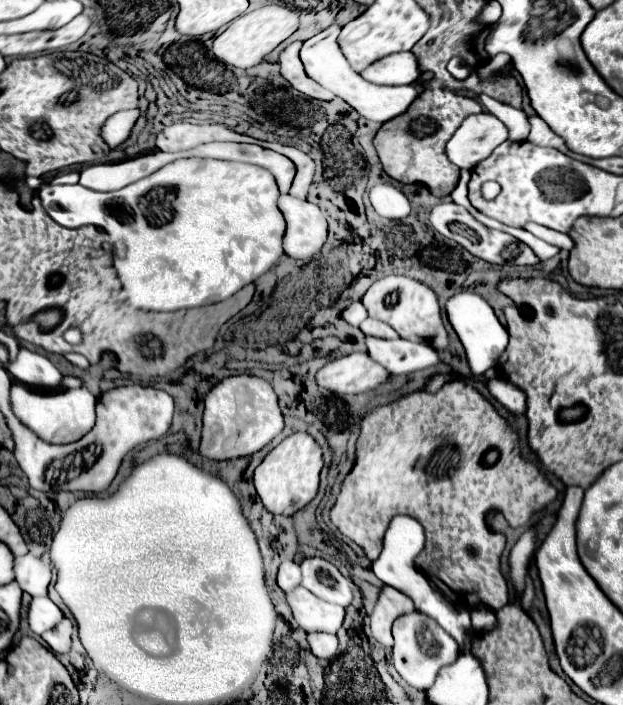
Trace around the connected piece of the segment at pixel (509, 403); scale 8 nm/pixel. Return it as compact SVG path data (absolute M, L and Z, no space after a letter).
M504 378L488 380L488 390L510 412L514 412L514 414L524 414L526 412L524 392L520 392L520 388L516 388L514 384L508 384L508 380L504 380Z

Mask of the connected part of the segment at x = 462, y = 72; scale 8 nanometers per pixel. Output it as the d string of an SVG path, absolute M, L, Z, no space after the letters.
M452 58L450 60L450 64L448 64L448 70L450 70L450 74L454 76L454 78L464 78L464 76L468 76L470 74L470 70L462 64L462 60L460 58Z

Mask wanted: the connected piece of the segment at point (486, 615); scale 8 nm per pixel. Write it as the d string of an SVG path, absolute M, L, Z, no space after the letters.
M478 608L472 612L472 626L476 630L492 630L496 624L498 624L498 620L496 620L496 614L492 610Z

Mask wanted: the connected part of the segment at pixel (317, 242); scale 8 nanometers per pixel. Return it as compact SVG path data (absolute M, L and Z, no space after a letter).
M282 194L278 206L286 218L284 252L296 260L312 260L328 238L328 222L322 210L308 200L296 200L290 194Z

